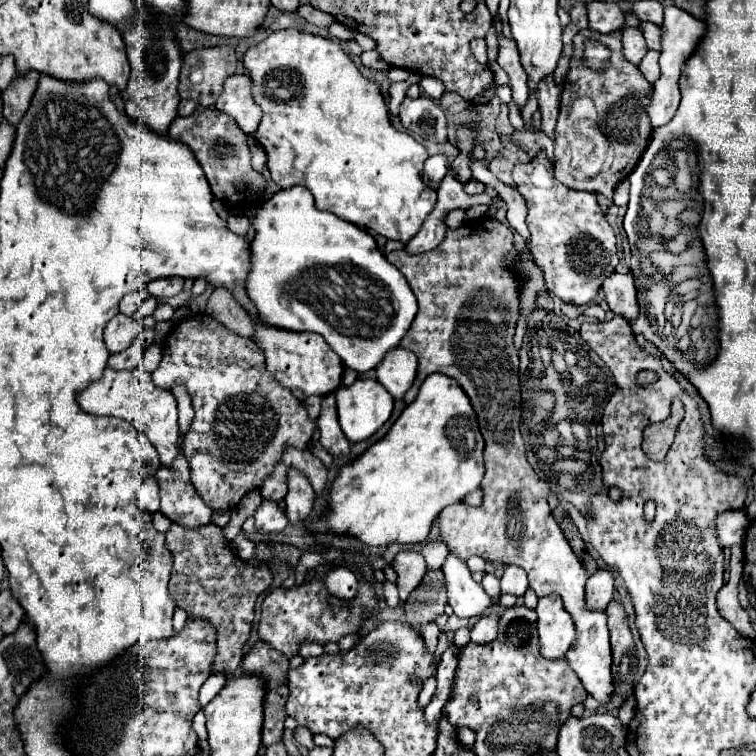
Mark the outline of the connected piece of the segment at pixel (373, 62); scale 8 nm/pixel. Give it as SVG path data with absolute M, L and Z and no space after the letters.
M375 50L363 52L363 54L361 54L361 62L363 62L363 66L373 68L373 70L381 70L381 72L385 72L387 68L391 68L385 60L381 60L381 56L379 56Z

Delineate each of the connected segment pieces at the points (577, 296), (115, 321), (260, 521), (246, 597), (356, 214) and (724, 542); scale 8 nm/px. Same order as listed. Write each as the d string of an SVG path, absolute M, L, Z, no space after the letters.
M543 152L527 164L517 164L513 170L513 180L529 208L529 250L535 264L543 270L545 288L567 304L591 302L603 280L615 272L619 262L615 232L597 204L595 194L571 190L561 184Z
M117 314L111 318L111 322L105 326L105 344L111 354L123 352L131 346L131 342L137 338L137 334L143 330L143 326L133 318L125 314Z
M263 500L261 508L255 512L255 528L259 532L281 532L287 526L285 512L277 506L277 502Z
M171 524L165 532L165 546L173 554L173 570L169 580L171 598L179 608L189 616L205 616L217 630L217 656L215 672L235 670L243 660L243 646L249 640L255 602L257 598L271 588L273 576L269 568L253 568L245 560L239 560L221 536L221 528L207 524L201 528L185 528Z
M285 28L285 30L275 30L273 34L269 34L261 44L257 46L251 46L245 56L243 56L243 64L245 64L245 70L251 78L251 94L253 94L253 100L255 104L261 106L263 110L263 120L259 124L259 130L255 132L255 140L263 146L263 150L269 154L269 172L271 172L271 178L277 186L281 188L291 188L291 186L305 186L313 198L315 198L315 204L317 208L321 210L329 210L333 212L335 216L347 220L347 222L353 222L355 226L361 226L361 228L367 228L367 230L373 230L389 240L399 240L403 244L409 242L409 236L415 236L425 220L425 216L433 210L433 206L437 204L437 192L433 188L429 188L425 182L423 182L423 164L425 160L429 158L427 150L423 144L419 144L415 138L411 138L409 134L405 132L399 132L393 128L391 120L389 120L389 110L387 110L387 104L381 96L381 84L379 82L373 82L373 80L367 80L363 78L363 74L359 72L359 68L353 64L353 60L349 58L349 54L339 48L337 42L329 40L329 38L323 38L319 34L311 34L311 32L305 32L305 30L299 30L299 28Z
M727 510L719 514L717 518L717 538L721 546L735 546L745 540L745 528L749 526L749 520L745 516L745 510Z

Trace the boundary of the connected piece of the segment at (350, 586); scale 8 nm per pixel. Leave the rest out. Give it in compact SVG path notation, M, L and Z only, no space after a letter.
M335 566L331 568L325 576L323 582L327 584L329 594L341 598L341 600L351 600L356 594L358 580L353 572L345 566Z

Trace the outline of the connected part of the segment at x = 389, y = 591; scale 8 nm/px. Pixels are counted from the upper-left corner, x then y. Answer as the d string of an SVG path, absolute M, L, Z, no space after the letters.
M391 582L383 584L383 598L385 598L385 602L387 602L389 608L399 606L399 594L397 594L397 588Z

